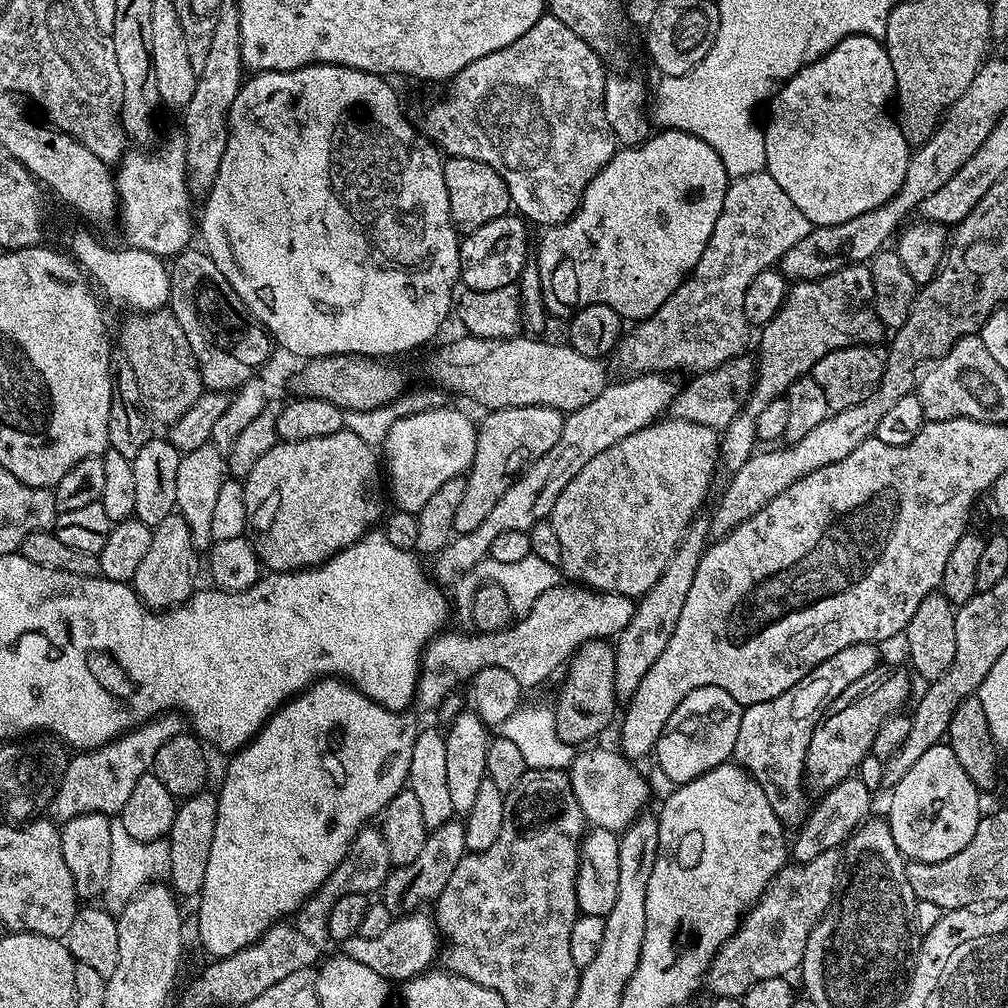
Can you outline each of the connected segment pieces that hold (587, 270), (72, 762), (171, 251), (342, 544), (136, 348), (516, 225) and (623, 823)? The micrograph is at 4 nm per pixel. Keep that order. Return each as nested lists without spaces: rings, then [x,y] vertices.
[[[660,130],[649,136],[642,144],[635,144],[632,148],[621,147],[610,158],[610,162],[602,166],[602,170],[586,188],[579,210],[565,224],[551,225],[545,231],[548,233],[540,240],[540,249],[537,252],[535,249],[534,263],[540,272],[541,294],[547,311],[553,314],[553,312],[562,311],[563,308],[577,310],[588,304],[610,304],[625,321],[639,322],[647,316],[653,316],[658,306],[662,306],[662,302],[666,302],[666,298],[674,294],[678,285],[687,276],[691,276],[694,266],[698,266],[698,258],[702,258],[702,250],[706,250],[710,242],[710,234],[714,234],[714,222],[718,222],[718,214],[722,214],[722,202],[726,202],[726,190],[729,183],[730,177],[726,174],[726,166],[722,166],[722,158],[718,158],[714,146],[702,142],[702,138],[694,134]]]
[[[169,710],[117,736],[109,743],[73,755],[64,768],[64,774],[60,777],[55,792],[52,793],[51,815],[57,821],[63,822],[75,816],[95,812],[118,814],[130,799],[134,782],[149,775],[157,750],[167,740],[185,731],[183,723],[185,724],[185,721],[175,711]]]
[[[176,134],[169,144],[162,144],[159,145],[161,148],[156,156],[152,150],[125,151],[118,161],[114,179],[118,197],[118,224],[124,227],[123,243],[127,247],[141,248],[161,258],[171,258],[193,243],[194,196],[188,191],[183,135]]]
[[[347,430],[338,434],[326,434],[326,438],[306,438],[302,442],[290,442],[289,440],[278,442],[273,448],[266,450],[266,454],[262,454],[262,458],[258,458],[258,462],[254,462],[254,470],[250,470],[250,474],[243,477],[242,483],[256,555],[260,557],[261,565],[273,572],[298,572],[302,568],[314,568],[318,564],[323,564],[337,552],[349,548],[355,540],[361,540],[367,532],[373,531],[381,523],[386,512],[386,507],[384,508],[386,488],[382,483],[382,464],[378,459],[377,449],[371,444],[362,442],[362,438],[358,438],[358,434]]]
[[[167,307],[129,317],[120,328],[119,351],[124,353],[138,378],[145,413],[155,423],[157,420],[163,426],[171,426],[186,414],[186,410],[190,410],[190,406],[194,406],[194,402],[198,402],[201,392],[205,391],[194,350],[190,350],[190,342],[186,342],[186,334],[182,334],[178,318],[174,318]]]
[[[509,214],[494,218],[494,222],[486,222],[486,226],[478,226],[478,230],[467,233],[460,240],[459,283],[470,292],[498,290],[515,285],[530,263],[527,227],[529,225],[523,216]]]
[[[596,746],[577,751],[567,769],[572,779],[572,793],[574,798],[578,798],[578,806],[582,806],[584,819],[591,827],[605,828],[619,834],[647,809],[644,807],[648,804],[648,784],[636,769],[639,767],[619,751],[592,747]]]

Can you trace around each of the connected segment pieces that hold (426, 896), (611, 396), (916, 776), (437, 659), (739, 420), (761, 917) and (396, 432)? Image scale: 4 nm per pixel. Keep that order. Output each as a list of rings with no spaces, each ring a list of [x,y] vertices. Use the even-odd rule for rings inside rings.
[[[459,819],[447,820],[442,826],[431,829],[426,846],[414,857],[414,862],[393,867],[382,889],[382,902],[393,917],[406,916],[431,905],[446,890],[450,874],[458,870],[458,862],[466,854],[466,830]],[[428,904],[428,905],[424,905]]]
[[[645,372],[628,378],[622,384],[609,383],[608,387],[589,402],[582,406],[582,410],[574,410],[567,413],[562,426],[562,435],[542,458],[538,458],[529,464],[519,476],[513,480],[512,485],[498,498],[494,510],[478,526],[478,530],[461,532],[453,535],[448,545],[440,552],[435,553],[437,581],[455,581],[461,574],[470,571],[476,564],[488,556],[488,547],[498,534],[505,530],[522,530],[527,532],[540,520],[549,519],[554,510],[554,502],[562,490],[566,490],[566,482],[594,458],[594,454],[602,454],[602,450],[610,450],[614,442],[642,430],[646,426],[655,424],[669,411],[672,400],[675,398],[678,388],[672,385],[667,375],[655,372]]]
[[[947,743],[930,746],[930,750],[902,774],[900,781],[891,785],[890,792],[892,797],[886,813],[890,834],[894,834],[898,850],[909,861],[930,864],[954,858],[954,854],[974,838],[974,830],[978,830],[982,794],[974,782],[966,778],[966,770],[962,770],[958,758],[954,758],[954,750],[950,750]]]
[[[564,582],[543,591],[527,614],[507,628],[483,633],[458,630],[439,633],[421,652],[415,707],[432,711],[439,709],[443,698],[457,689],[454,687],[459,680],[469,681],[486,668],[509,671],[521,689],[538,686],[559,667],[561,669],[588,640],[619,635],[629,624],[635,609],[635,601],[626,595]]]
[[[867,263],[851,264],[820,280],[802,280],[793,283],[788,290],[784,305],[774,314],[769,324],[763,325],[760,332],[760,358],[755,365],[755,380],[752,382],[752,393],[744,404],[744,409],[722,428],[720,438],[720,464],[728,467],[729,473],[734,473],[753,453],[757,451],[756,423],[762,410],[770,406],[770,402],[781,399],[787,393],[788,387],[800,376],[809,375],[819,360],[826,358],[834,350],[855,348],[857,346],[876,346],[886,335],[884,323],[876,313],[874,302],[874,278],[871,267]]]
[[[840,848],[822,850],[818,858],[810,858],[810,862],[805,864],[785,864],[760,899],[748,909],[738,931],[717,950],[706,977],[706,988],[712,991],[711,995],[743,998],[750,986],[766,982],[766,978],[787,977],[788,972],[795,973],[814,926],[832,904],[836,885],[840,883],[841,867]]]
[[[437,406],[398,418],[398,422],[390,426],[390,434],[386,434],[382,445],[382,464],[386,469],[386,484],[390,489],[391,503],[393,500],[396,503],[393,505],[401,512],[418,513],[439,488],[446,486],[446,482],[463,477],[472,466],[476,449],[476,430],[474,420],[472,424],[471,418],[456,408]]]

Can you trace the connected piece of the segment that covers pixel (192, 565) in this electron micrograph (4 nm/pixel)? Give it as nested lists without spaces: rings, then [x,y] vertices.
[[[178,514],[162,518],[152,528],[150,550],[146,550],[146,558],[138,566],[134,577],[137,596],[149,609],[168,610],[179,606],[193,595],[192,575],[196,572],[197,545],[192,543],[190,526]]]

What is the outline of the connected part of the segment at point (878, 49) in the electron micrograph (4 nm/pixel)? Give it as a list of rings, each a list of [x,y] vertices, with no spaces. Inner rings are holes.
[[[848,36],[838,46],[834,46],[825,56],[818,58],[813,64],[808,64],[798,74],[794,74],[784,82],[780,91],[772,97],[768,108],[768,124],[763,125],[764,141],[766,142],[766,171],[782,191],[806,214],[806,218],[814,226],[821,224],[837,224],[838,222],[850,222],[850,218],[858,218],[858,214],[866,214],[866,210],[874,210],[874,206],[882,206],[902,186],[902,178],[906,178],[906,166],[910,155],[910,145],[906,138],[902,138],[902,130],[890,111],[890,101],[896,91],[896,79],[894,78],[894,66],[890,66],[888,50],[875,36]]]

